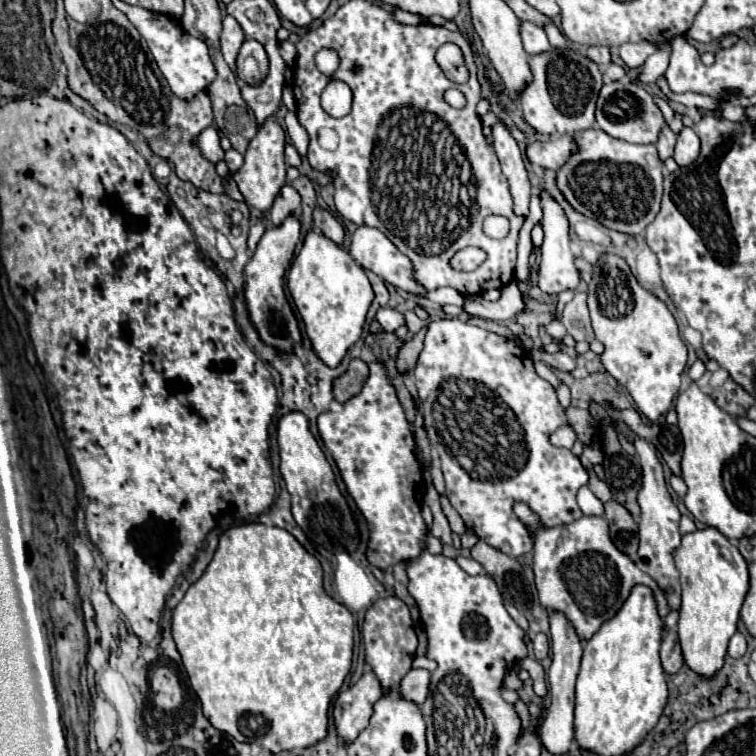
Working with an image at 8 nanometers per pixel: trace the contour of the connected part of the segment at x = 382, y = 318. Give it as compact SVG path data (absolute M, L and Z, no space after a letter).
M381 307L379 311L377 311L377 323L385 329L385 331L389 331L389 333L393 333L399 325L403 325L405 323L405 317L403 317L403 313L399 313L399 311L395 311L395 309L391 309L391 307Z

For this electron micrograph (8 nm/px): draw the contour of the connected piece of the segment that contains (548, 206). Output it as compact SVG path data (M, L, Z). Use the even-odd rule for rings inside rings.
M541 193L541 203L543 203L543 231L545 231L545 239L543 239L543 245L541 245L541 265L539 265L539 287L541 291L549 293L549 295L557 295L565 289L577 289L579 281L581 281L581 275L579 271L575 269L575 259L571 255L571 249L569 249L569 225L567 225L567 219L561 211L561 207L545 193Z

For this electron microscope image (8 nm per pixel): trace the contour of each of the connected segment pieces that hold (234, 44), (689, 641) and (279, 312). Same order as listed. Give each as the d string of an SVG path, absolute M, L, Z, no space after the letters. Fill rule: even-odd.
M227 15L223 19L223 33L221 33L221 53L223 53L223 59L227 61L227 65L235 71L235 57L237 57L237 51L241 47L241 43L245 41L245 33L241 29L241 25L231 17Z
M711 527L683 535L681 547L675 551L675 563L681 573L683 587L677 631L683 661L691 671L697 671L697 675L705 675L705 679L711 679L725 665L727 643L737 631L739 609L749 589L747 563L737 547Z
M289 215L277 227L271 225L263 233L261 241L257 243L255 255L245 265L245 301L247 301L251 321L267 345L273 345L287 353L293 353L295 345L301 343L301 331L299 331L297 319L283 291L283 275L291 265L295 245L299 243L299 231L301 231L301 221L297 215Z

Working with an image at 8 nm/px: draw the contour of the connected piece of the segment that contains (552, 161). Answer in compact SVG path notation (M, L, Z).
M563 135L559 141L535 141L535 143L529 143L525 151L527 151L527 159L535 167L555 171L575 151L575 141L573 141L573 135Z

